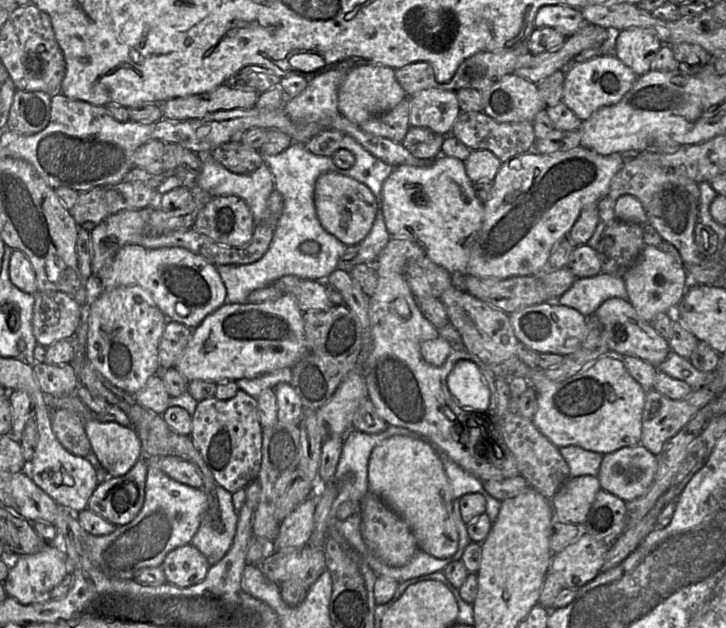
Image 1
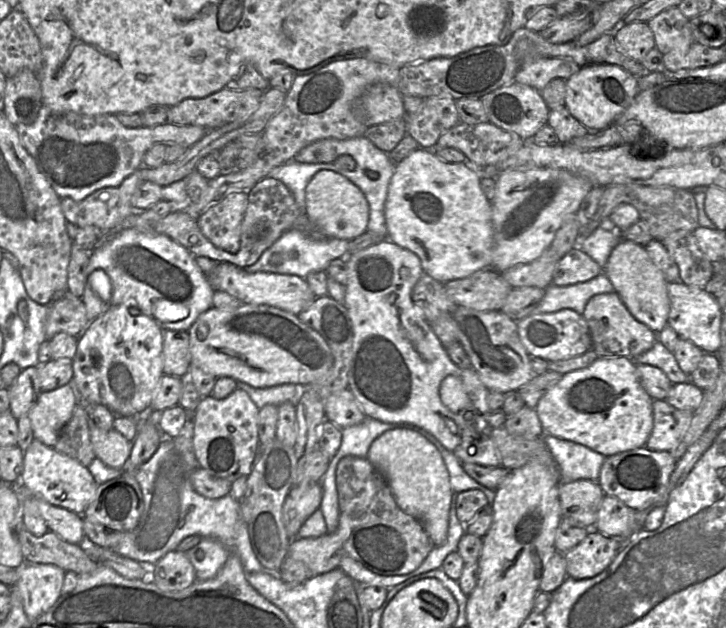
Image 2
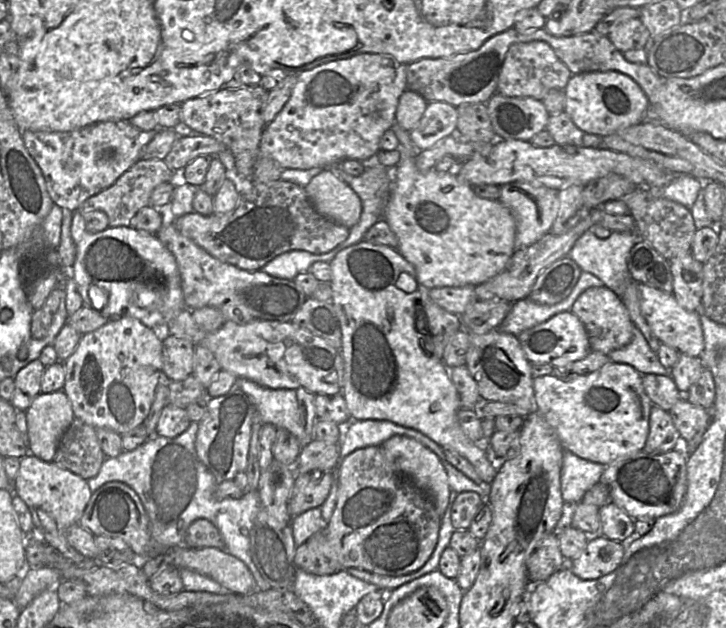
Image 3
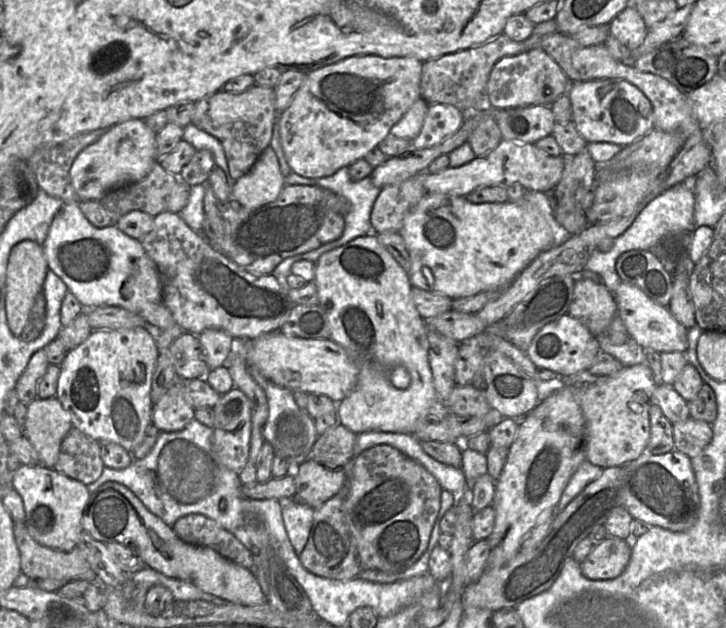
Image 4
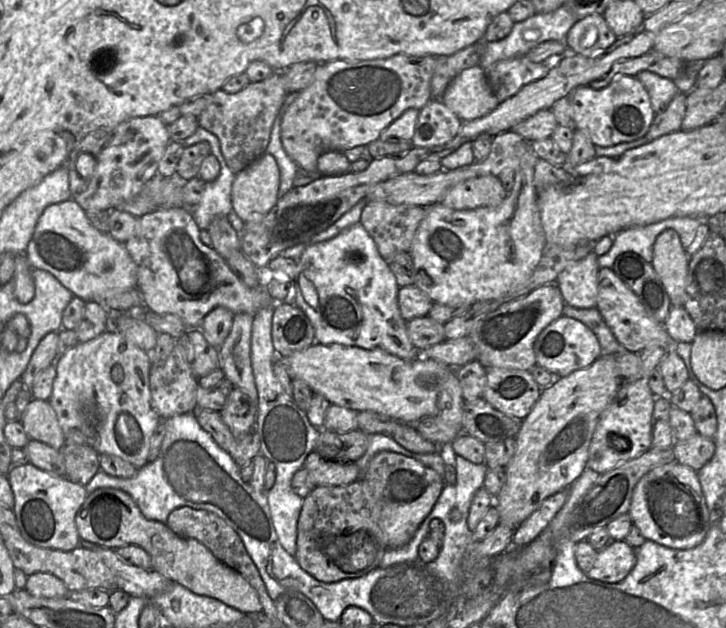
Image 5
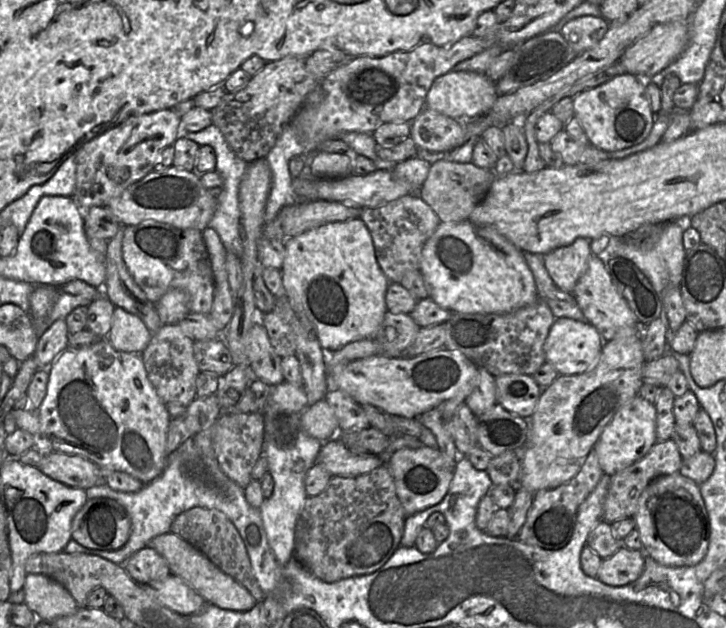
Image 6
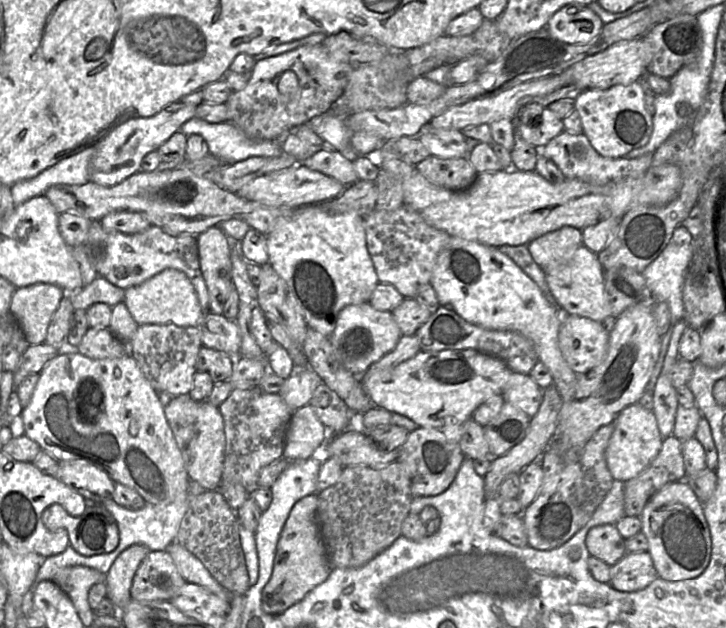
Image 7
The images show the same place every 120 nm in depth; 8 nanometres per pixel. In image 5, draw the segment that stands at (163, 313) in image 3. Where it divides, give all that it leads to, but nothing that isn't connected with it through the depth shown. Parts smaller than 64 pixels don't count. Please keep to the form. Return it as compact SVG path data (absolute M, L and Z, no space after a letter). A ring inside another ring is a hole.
M72 198L44 210L25 253L33 268L50 272L74 296L86 302L102 304L107 297L137 288L137 267L124 243L98 231Z

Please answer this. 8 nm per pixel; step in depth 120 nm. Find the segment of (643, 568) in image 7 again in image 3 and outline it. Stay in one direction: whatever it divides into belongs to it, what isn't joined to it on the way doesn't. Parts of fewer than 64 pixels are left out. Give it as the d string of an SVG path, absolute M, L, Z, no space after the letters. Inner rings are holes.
M604 536L590 538L586 548L573 560L568 560L572 572L583 580L597 579L613 572L621 563L626 548L621 542Z

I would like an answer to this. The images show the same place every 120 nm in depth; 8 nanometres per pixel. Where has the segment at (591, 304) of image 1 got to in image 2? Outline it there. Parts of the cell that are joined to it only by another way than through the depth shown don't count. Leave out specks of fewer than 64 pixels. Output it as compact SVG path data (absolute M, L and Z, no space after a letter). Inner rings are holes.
M601 273L593 279L569 286L550 285L533 313L553 313L571 309L582 315L588 301L595 295L614 292L608 277Z

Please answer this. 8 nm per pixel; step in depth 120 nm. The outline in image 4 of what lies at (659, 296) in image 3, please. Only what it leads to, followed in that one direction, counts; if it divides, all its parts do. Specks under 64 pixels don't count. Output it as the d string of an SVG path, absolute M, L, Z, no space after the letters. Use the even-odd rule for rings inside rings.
M621 282L614 293L617 316L622 320L629 335L644 349L659 353L682 352L688 348L688 329L672 315L668 307L655 303L638 287Z

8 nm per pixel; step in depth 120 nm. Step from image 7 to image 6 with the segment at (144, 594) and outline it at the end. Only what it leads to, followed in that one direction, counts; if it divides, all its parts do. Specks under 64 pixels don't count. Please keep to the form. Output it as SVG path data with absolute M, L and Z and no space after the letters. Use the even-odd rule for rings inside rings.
M148 546L134 553L123 566L130 577L141 585L160 582L171 575L166 560Z

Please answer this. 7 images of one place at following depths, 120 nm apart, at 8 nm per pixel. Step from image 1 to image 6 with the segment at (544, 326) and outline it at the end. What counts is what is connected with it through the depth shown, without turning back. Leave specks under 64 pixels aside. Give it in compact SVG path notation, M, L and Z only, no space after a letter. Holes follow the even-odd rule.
M566 317L556 318L544 343L545 359L561 375L583 374L593 368L603 344L601 334L591 323Z

